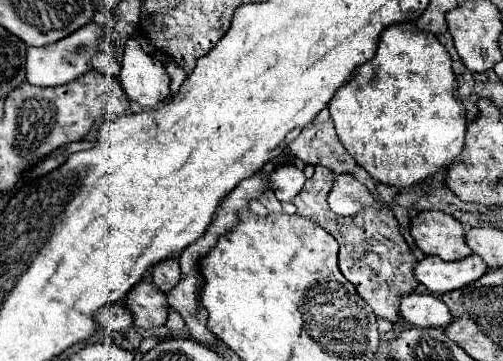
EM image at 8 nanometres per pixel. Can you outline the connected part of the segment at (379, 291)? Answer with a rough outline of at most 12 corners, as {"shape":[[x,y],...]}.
{"shape":[[316,166],[292,202],[336,238],[340,270],[396,324],[414,292],[412,256],[390,206],[328,206],[334,172]]}

